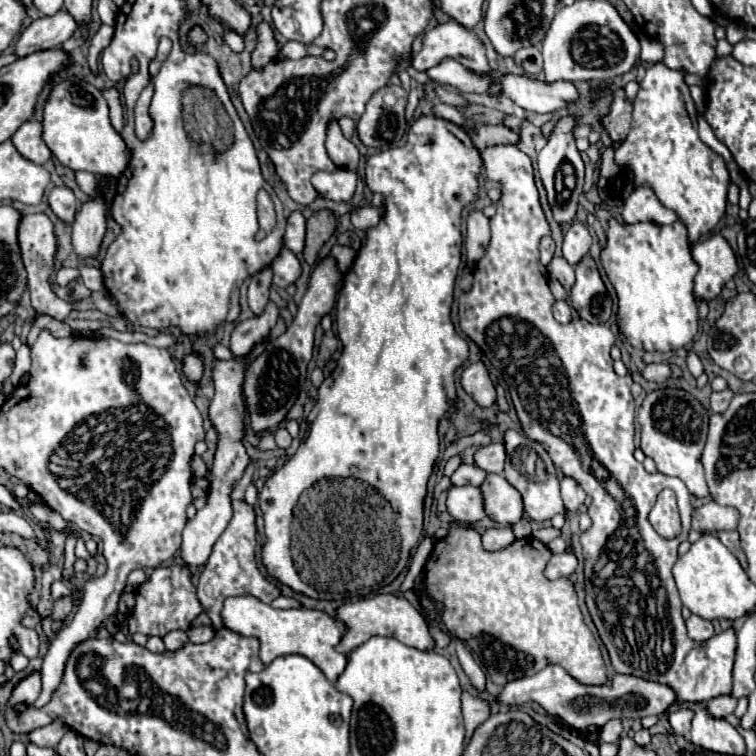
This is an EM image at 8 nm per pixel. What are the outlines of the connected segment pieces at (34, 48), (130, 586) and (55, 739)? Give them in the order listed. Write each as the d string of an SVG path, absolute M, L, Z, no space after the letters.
M59 10L55 16L33 20L19 34L15 42L15 54L17 58L25 58L41 50L53 50L61 46L75 30L77 30L77 24L67 10Z
M133 570L129 576L127 576L127 584L125 584L125 592L135 592L137 590L137 586L139 584L143 584L143 580L145 580L147 576L145 576L145 572L137 572L137 570Z
M57 720L57 722L51 722L51 724L43 726L43 728L37 728L37 730L29 732L29 734L27 734L27 740L29 740L31 744L37 744L37 746L57 748L57 744L61 742L61 738L65 736L67 730L69 730L69 728L67 728L63 722Z

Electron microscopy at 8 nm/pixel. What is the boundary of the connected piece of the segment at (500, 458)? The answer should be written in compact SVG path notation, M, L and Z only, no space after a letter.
M487 444L481 450L475 452L475 464L479 468L483 468L485 472L495 472L501 474L503 472L503 464L505 464L505 448L503 444Z

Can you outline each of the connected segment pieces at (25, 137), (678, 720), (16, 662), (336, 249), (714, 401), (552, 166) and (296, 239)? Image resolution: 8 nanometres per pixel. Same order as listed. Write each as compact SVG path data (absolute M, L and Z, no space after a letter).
M23 122L11 136L11 142L23 158L35 164L45 164L51 158L51 150L41 140L41 122Z
M679 710L675 714L669 714L669 722L671 722L673 732L681 734L681 736L687 736L689 728L691 728L691 718L693 718L691 710Z
M11 636L11 648L13 648L13 654L11 654L11 658L9 658L9 664L13 666L15 672L19 672L19 670L23 670L23 668L27 666L29 660L19 652L19 642L15 640L15 636Z
M333 246L331 248L331 252L329 252L329 256L335 260L335 264L337 264L337 268L339 268L339 272L341 274L345 274L347 272L347 268L351 268L351 264L353 264L353 260L355 260L355 250L353 248L349 248L349 246Z
M729 388L723 392L713 392L711 394L711 412L725 412L731 398L733 398L733 392Z
M575 118L559 120L555 130L549 136L545 148L539 152L539 160L537 160L539 176L541 176L543 186L547 190L547 200L549 200L553 218L559 224L575 220L579 196L583 192L583 172L585 172L585 168L583 168L581 154L579 154L579 150L575 146L575 140L573 140L573 134L571 134L573 126L575 126Z
M293 212L287 218L287 230L285 230L285 246L293 252L299 254L305 244L305 218L301 212Z

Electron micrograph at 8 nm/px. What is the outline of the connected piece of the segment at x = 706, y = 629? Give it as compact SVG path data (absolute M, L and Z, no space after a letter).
M691 614L691 616L685 620L685 624L687 624L689 638L693 638L693 640L697 640L697 642L705 642L705 640L709 640L709 638L713 636L713 624L711 624L709 620L703 620L703 618Z

